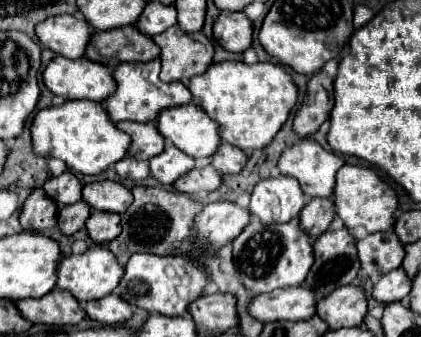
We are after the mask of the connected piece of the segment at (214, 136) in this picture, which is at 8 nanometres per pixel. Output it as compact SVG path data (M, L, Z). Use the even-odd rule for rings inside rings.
M192 102L160 110L156 128L168 142L192 158L208 158L220 144L216 122Z

